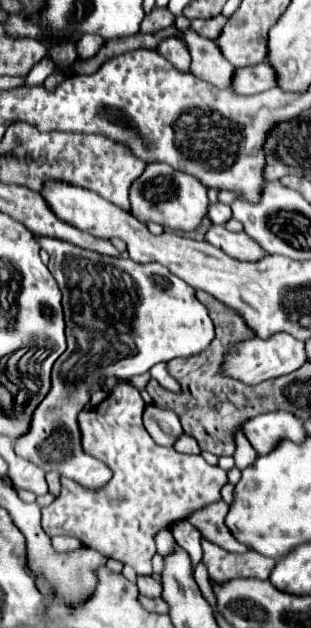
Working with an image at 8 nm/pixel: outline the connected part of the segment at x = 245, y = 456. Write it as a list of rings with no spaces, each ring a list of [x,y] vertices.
[[[240,426],[234,434],[234,442],[236,442],[236,452],[234,452],[236,468],[244,470],[248,464],[252,464],[252,462],[258,458],[258,454],[256,454],[256,450],[252,448],[252,444],[248,442],[242,426]]]

